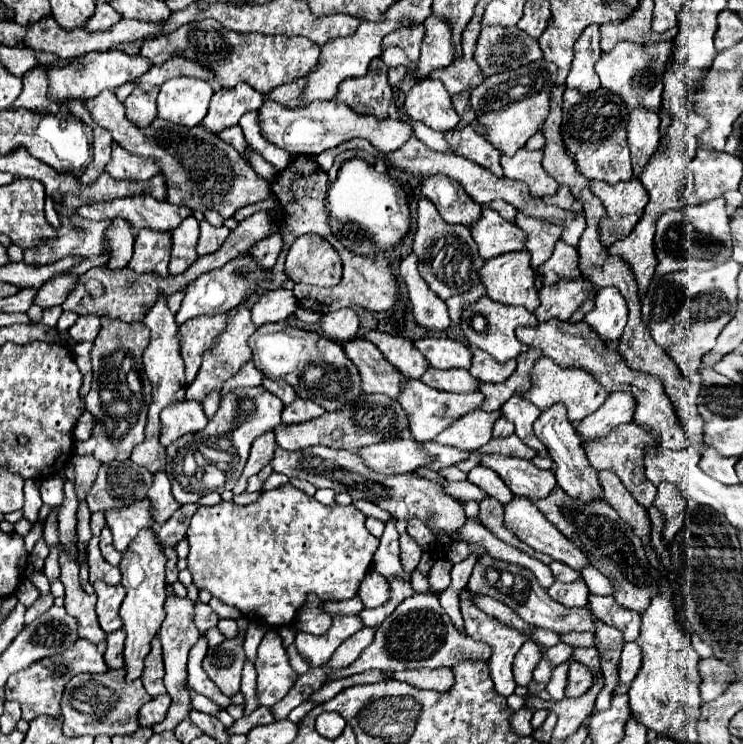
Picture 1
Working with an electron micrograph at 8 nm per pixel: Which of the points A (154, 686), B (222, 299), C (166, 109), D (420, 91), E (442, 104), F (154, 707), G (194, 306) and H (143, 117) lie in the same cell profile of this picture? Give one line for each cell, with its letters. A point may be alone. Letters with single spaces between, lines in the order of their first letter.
A
B G
C
D E
F
H

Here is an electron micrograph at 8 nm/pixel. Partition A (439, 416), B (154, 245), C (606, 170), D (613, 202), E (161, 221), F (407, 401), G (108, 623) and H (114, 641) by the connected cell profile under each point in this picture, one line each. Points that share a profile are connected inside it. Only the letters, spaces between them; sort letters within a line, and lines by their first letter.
A F
B
C
D
E
G
H

